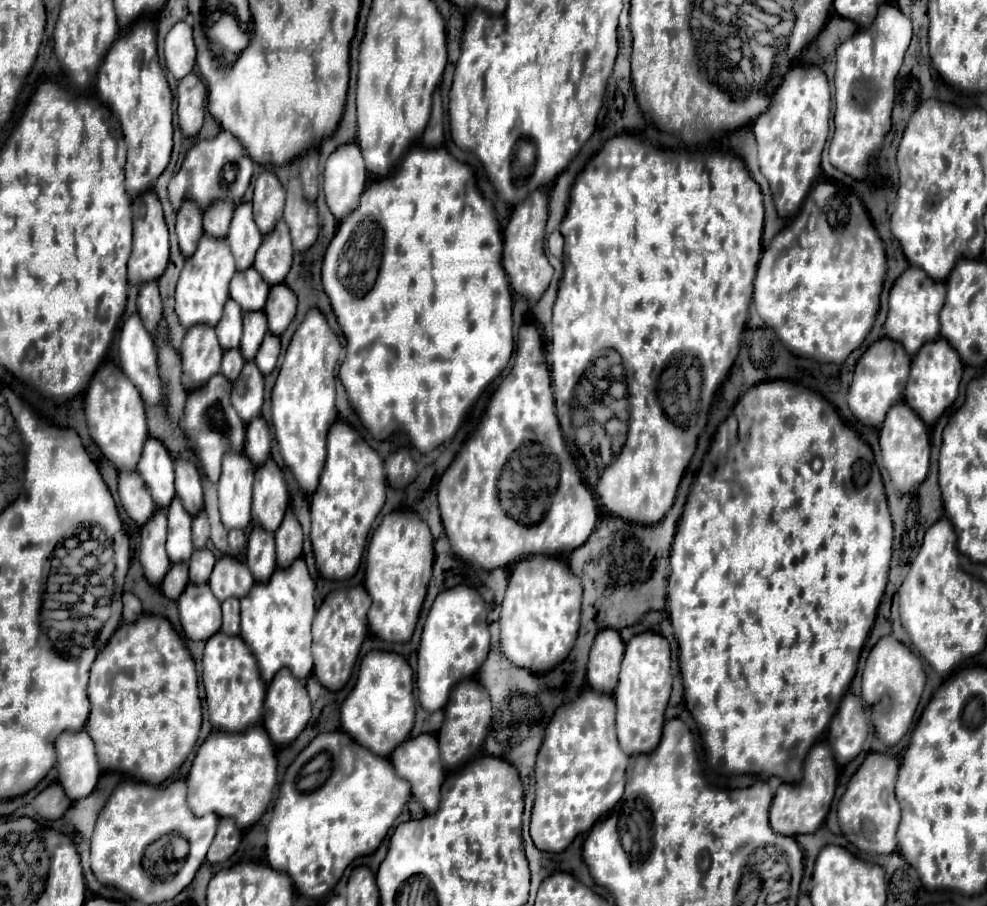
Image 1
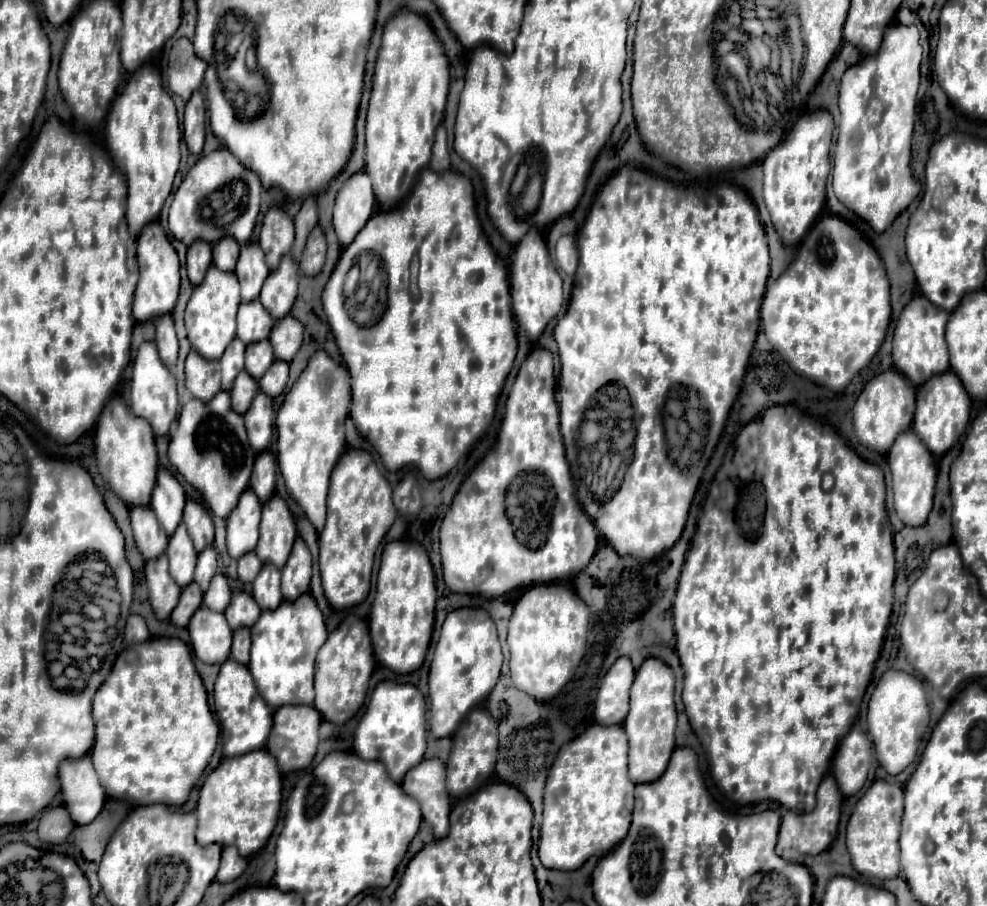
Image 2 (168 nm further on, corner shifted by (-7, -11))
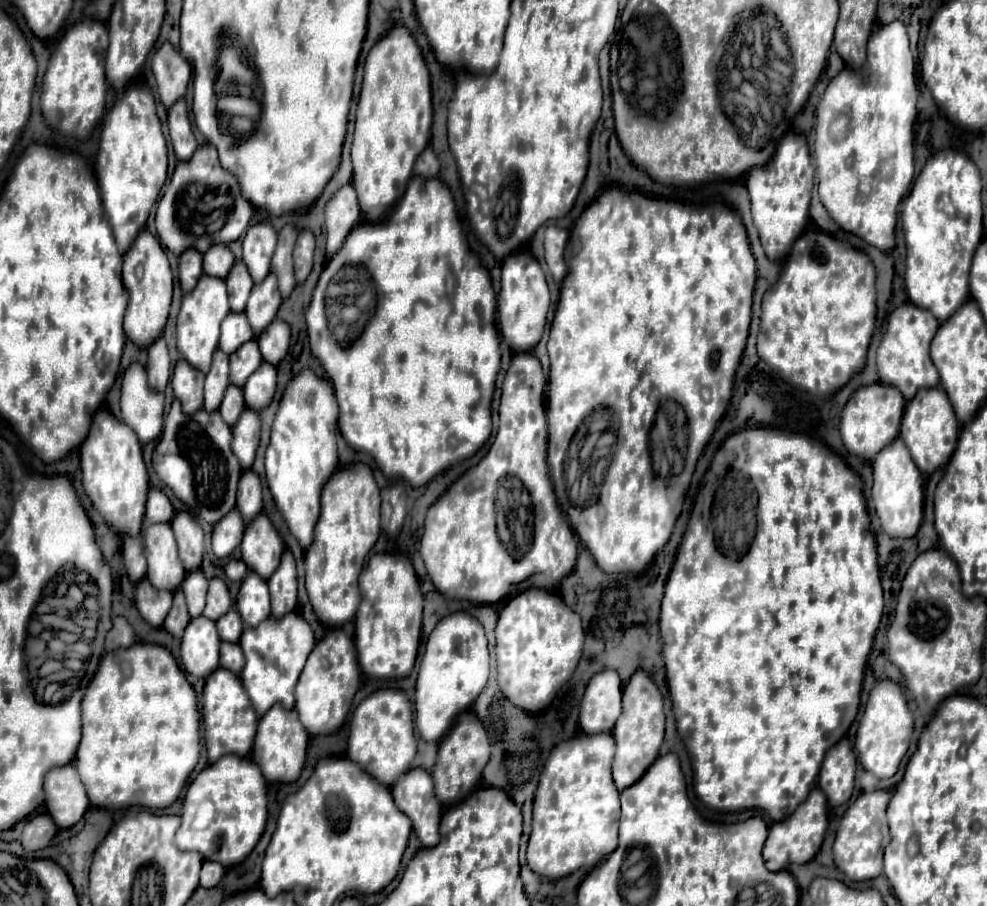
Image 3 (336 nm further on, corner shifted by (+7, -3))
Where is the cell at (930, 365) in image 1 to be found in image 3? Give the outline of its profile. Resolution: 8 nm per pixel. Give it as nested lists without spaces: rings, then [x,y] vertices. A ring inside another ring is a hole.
[[[937,386],[917,392],[917,396],[911,402],[907,402],[903,424],[901,424],[901,440],[909,448],[917,468],[923,474],[933,474],[937,468],[943,468],[953,456],[959,438],[959,428],[961,426],[957,424],[949,398],[945,396],[945,392],[941,392],[941,386]]]

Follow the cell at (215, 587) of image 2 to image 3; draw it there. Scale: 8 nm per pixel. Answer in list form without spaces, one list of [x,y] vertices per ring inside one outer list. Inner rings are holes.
[[[213,578],[213,580],[209,582],[207,606],[205,606],[203,616],[215,622],[215,620],[219,620],[225,612],[229,612],[231,608],[233,608],[233,602],[231,602],[231,596],[229,596],[229,590],[227,590],[225,582],[219,580],[219,578]]]

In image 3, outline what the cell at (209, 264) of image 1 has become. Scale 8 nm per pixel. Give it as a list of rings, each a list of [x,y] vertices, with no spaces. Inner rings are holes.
[[[203,274],[201,280],[197,282],[197,288],[183,296],[181,312],[177,318],[177,350],[195,370],[199,370],[203,374],[209,372],[213,352],[217,350],[219,326],[229,312],[231,310],[229,310],[227,288],[225,288],[225,280],[221,280],[221,278],[213,278],[213,276]]]

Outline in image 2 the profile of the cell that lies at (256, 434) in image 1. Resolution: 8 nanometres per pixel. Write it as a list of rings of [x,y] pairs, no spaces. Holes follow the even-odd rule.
[[[259,452],[251,474],[251,490],[259,496],[261,502],[271,498],[271,494],[275,492],[275,476],[277,476],[277,464],[273,454]]]

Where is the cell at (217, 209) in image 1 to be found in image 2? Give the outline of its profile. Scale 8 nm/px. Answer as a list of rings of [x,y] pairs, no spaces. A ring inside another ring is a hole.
[[[225,236],[223,240],[213,244],[213,264],[219,270],[225,270],[225,272],[235,270],[237,258],[239,258],[239,242],[233,236]]]

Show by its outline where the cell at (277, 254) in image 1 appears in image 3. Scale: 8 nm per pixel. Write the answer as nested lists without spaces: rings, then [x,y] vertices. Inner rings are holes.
[[[273,272],[261,284],[253,286],[245,314],[247,314],[247,320],[251,324],[255,338],[275,320],[275,314],[277,314],[281,302],[283,300],[277,290],[277,276]]]

